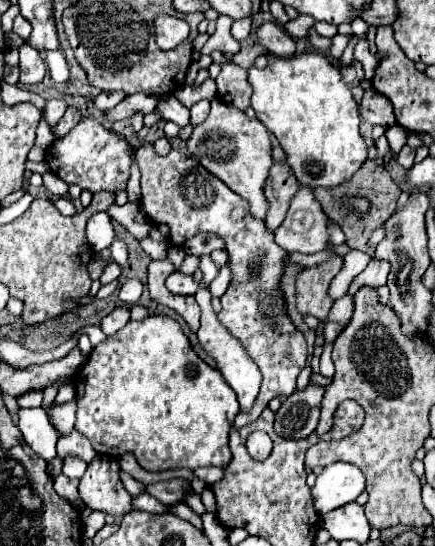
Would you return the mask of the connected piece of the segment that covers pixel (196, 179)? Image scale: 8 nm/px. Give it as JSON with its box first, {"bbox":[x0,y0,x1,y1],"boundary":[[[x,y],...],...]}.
{"bbox":[135,142,305,430],"boundary":[[[143,142],[135,148],[135,160],[141,170],[141,206],[155,224],[167,224],[171,228],[171,242],[175,246],[181,246],[199,232],[215,232],[225,238],[233,280],[221,298],[223,310],[217,314],[217,320],[241,342],[263,374],[261,392],[251,412],[237,414],[233,422],[233,428],[241,430],[259,418],[269,400],[291,396],[295,392],[295,380],[305,368],[305,338],[291,324],[285,312],[283,294],[279,292],[283,258],[287,254],[273,242],[273,234],[267,232],[265,222],[251,216],[249,204],[193,156],[185,156],[175,148],[167,156],[161,156],[155,152],[153,144]]]}

